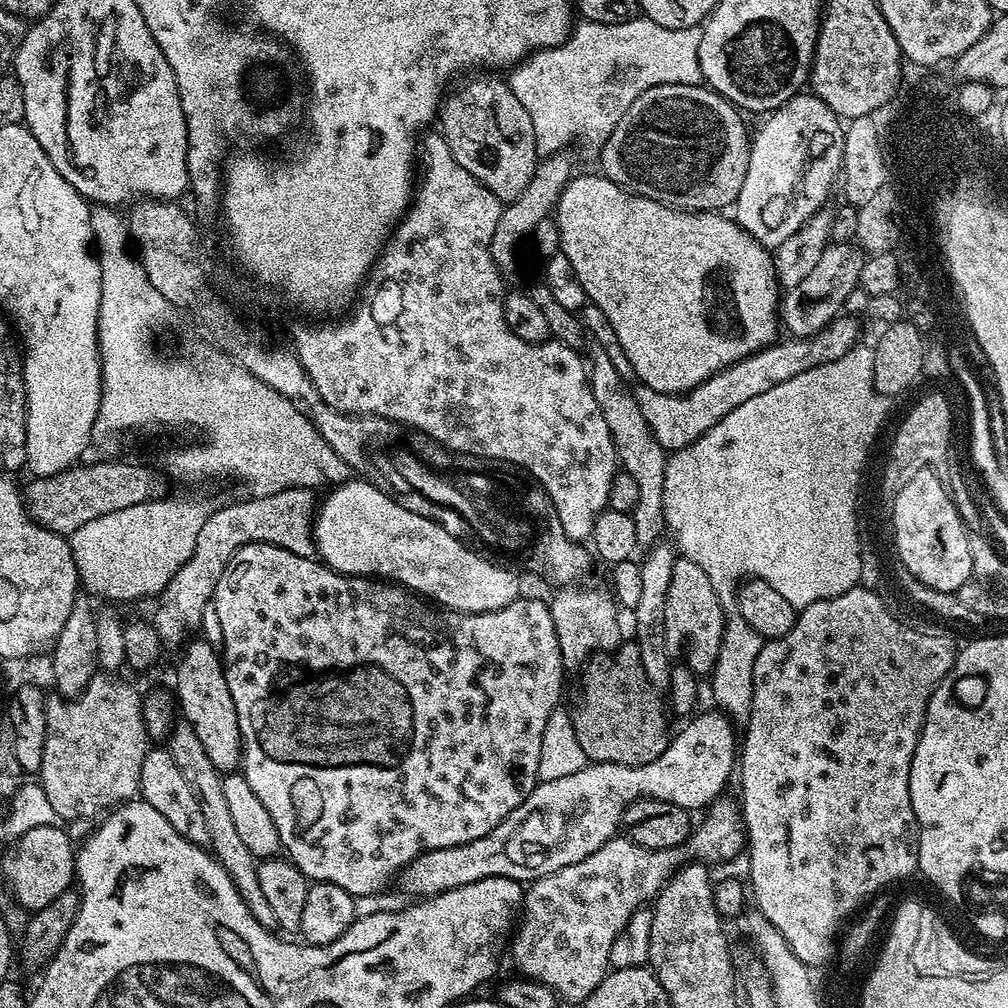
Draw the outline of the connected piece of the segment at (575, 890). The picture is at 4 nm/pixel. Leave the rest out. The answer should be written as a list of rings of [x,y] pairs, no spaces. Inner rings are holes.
[[[717,798],[708,805],[708,817],[704,824],[697,823],[681,847],[648,849],[629,840],[627,835],[617,834],[598,846],[598,850],[594,850],[590,858],[582,858],[582,862],[574,862],[574,866],[562,866],[562,870],[554,870],[554,874],[546,874],[531,881],[524,893],[518,927],[510,940],[510,956],[512,952],[512,960],[520,971],[517,973],[521,977],[545,984],[556,992],[561,1001],[583,1002],[602,983],[609,971],[610,946],[614,946],[614,938],[618,938],[628,919],[638,909],[655,901],[656,895],[664,889],[664,883],[677,868],[689,861],[715,866],[719,860],[728,860],[745,851],[746,833],[742,813],[735,799],[724,799]]]

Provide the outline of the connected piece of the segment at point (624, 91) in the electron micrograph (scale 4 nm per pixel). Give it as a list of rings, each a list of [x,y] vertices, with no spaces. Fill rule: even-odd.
[[[647,18],[622,22],[618,26],[602,26],[602,22],[584,20],[573,27],[568,39],[553,48],[541,48],[521,60],[507,73],[506,81],[518,101],[526,108],[534,126],[540,154],[563,152],[571,140],[603,145],[608,135],[622,122],[622,114],[646,90],[663,84],[699,84],[698,44],[703,27],[667,28]]]

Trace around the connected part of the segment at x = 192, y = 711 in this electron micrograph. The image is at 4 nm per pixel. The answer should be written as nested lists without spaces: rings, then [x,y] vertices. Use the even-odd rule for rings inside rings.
[[[196,640],[190,644],[183,649],[184,657],[176,668],[174,696],[178,701],[179,715],[183,723],[189,724],[194,734],[198,734],[206,755],[220,773],[235,772],[242,764],[240,727],[238,714],[234,710],[234,698],[230,698],[230,686],[224,677],[225,667],[221,653],[217,649],[215,652],[204,640]]]

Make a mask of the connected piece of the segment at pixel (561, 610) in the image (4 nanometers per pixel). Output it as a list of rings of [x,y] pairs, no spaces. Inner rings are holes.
[[[560,586],[550,599],[548,609],[554,618],[554,630],[558,634],[558,646],[560,647],[560,657],[565,669],[579,669],[591,656],[597,652],[613,652],[622,643],[620,636],[620,620],[616,617],[618,605],[609,589],[604,588],[576,588],[580,586]]]

